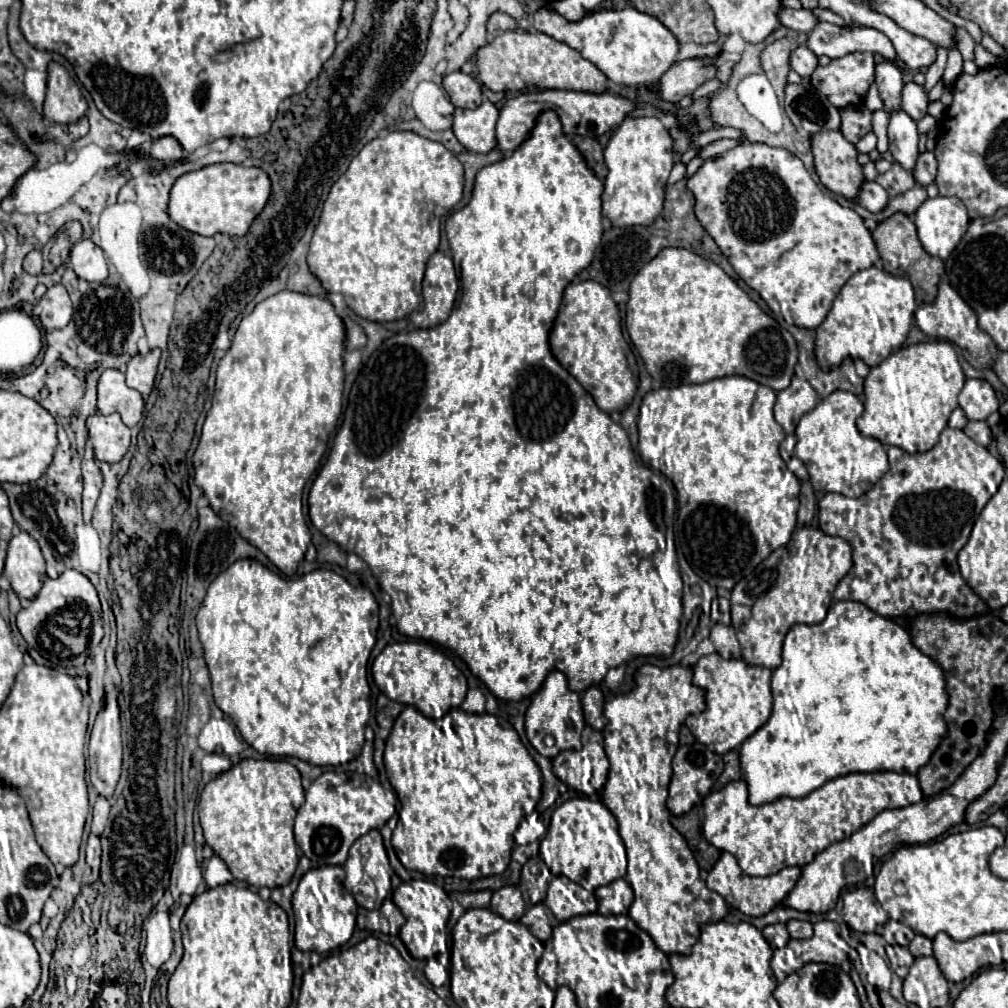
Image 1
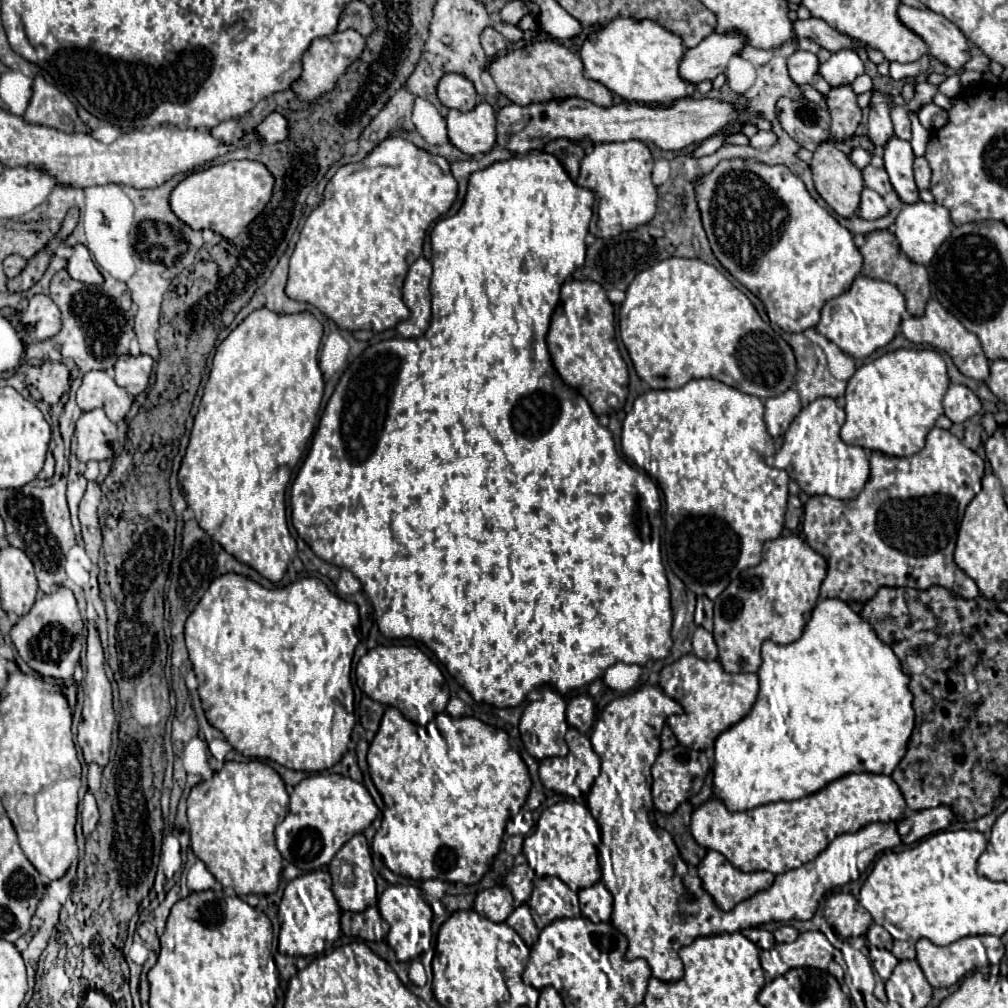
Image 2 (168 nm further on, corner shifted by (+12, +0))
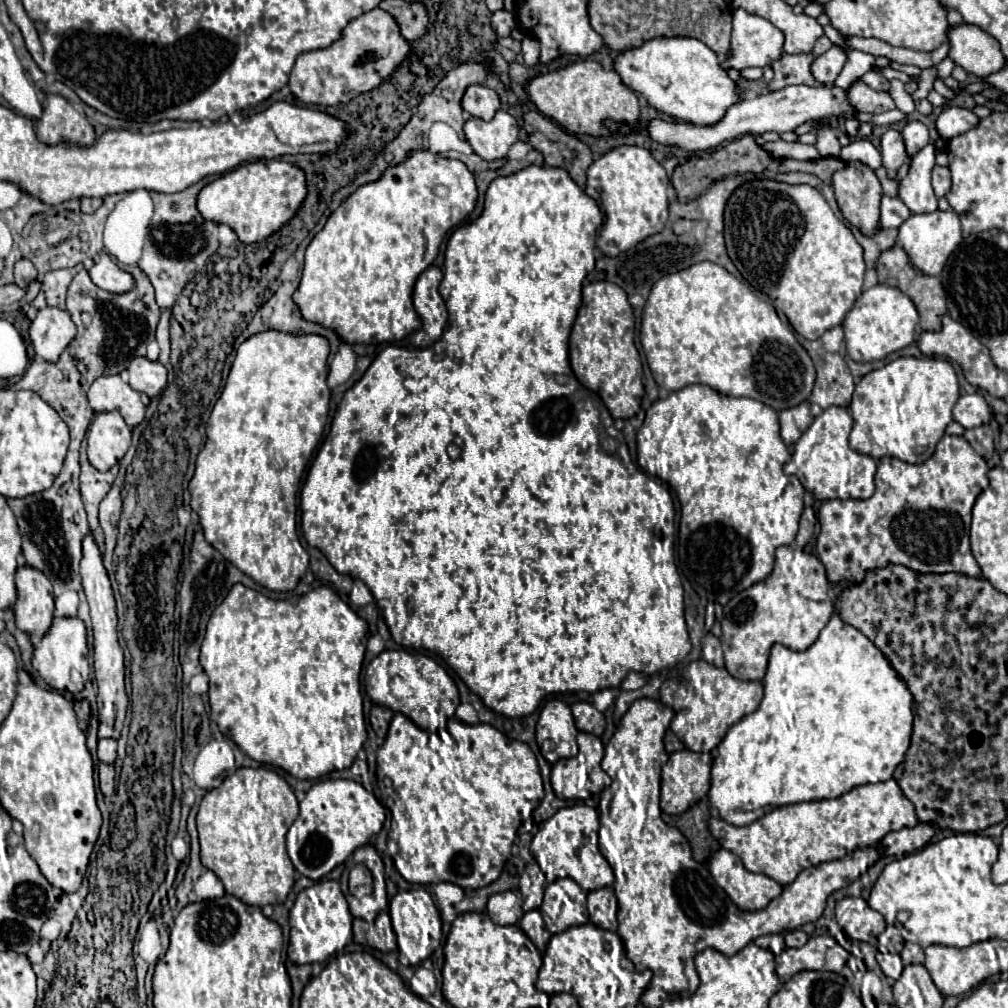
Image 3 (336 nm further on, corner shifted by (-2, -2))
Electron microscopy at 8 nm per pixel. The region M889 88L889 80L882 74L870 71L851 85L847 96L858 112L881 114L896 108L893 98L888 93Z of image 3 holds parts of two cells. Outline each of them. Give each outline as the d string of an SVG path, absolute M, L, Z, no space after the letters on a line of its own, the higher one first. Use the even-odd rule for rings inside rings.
M875 71L866 72L866 74L861 76L860 80L867 84L867 86L870 86L870 88L873 88L873 90L889 91L890 88L889 80L886 80L882 74L879 74Z
M857 80L847 91L851 104L858 112L881 114L896 108L896 104L888 91L877 91L867 86L862 80Z

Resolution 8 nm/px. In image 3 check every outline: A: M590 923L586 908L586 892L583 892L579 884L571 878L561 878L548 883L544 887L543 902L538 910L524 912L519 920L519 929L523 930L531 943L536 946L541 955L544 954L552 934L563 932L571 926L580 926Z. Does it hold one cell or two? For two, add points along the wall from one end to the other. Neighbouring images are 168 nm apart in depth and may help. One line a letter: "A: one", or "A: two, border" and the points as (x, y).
A: two, border (539, 909), (538, 911), (543, 917), (545, 927), (551, 934)

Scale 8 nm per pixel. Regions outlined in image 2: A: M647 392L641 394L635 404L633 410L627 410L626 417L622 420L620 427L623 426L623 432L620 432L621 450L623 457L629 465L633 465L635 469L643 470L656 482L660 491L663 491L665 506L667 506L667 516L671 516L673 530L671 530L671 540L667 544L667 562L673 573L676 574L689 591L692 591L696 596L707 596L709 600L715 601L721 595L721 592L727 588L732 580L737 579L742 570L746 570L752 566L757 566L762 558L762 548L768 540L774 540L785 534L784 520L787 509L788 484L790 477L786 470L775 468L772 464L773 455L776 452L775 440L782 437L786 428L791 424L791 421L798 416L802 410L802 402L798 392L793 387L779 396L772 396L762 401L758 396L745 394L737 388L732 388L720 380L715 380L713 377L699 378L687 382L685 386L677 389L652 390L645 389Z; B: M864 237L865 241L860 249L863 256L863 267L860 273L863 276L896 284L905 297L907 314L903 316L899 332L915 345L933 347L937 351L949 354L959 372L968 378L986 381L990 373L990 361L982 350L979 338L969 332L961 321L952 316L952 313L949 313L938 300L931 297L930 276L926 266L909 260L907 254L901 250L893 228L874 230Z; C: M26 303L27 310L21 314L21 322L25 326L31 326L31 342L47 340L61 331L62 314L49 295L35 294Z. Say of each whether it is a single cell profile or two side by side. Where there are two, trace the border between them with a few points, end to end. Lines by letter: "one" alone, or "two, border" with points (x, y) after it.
A: two, border (764, 401), (763, 421), (768, 433), (775, 439)
B: two, border (930, 296), (924, 311), (920, 315), (907, 314)
C: one

